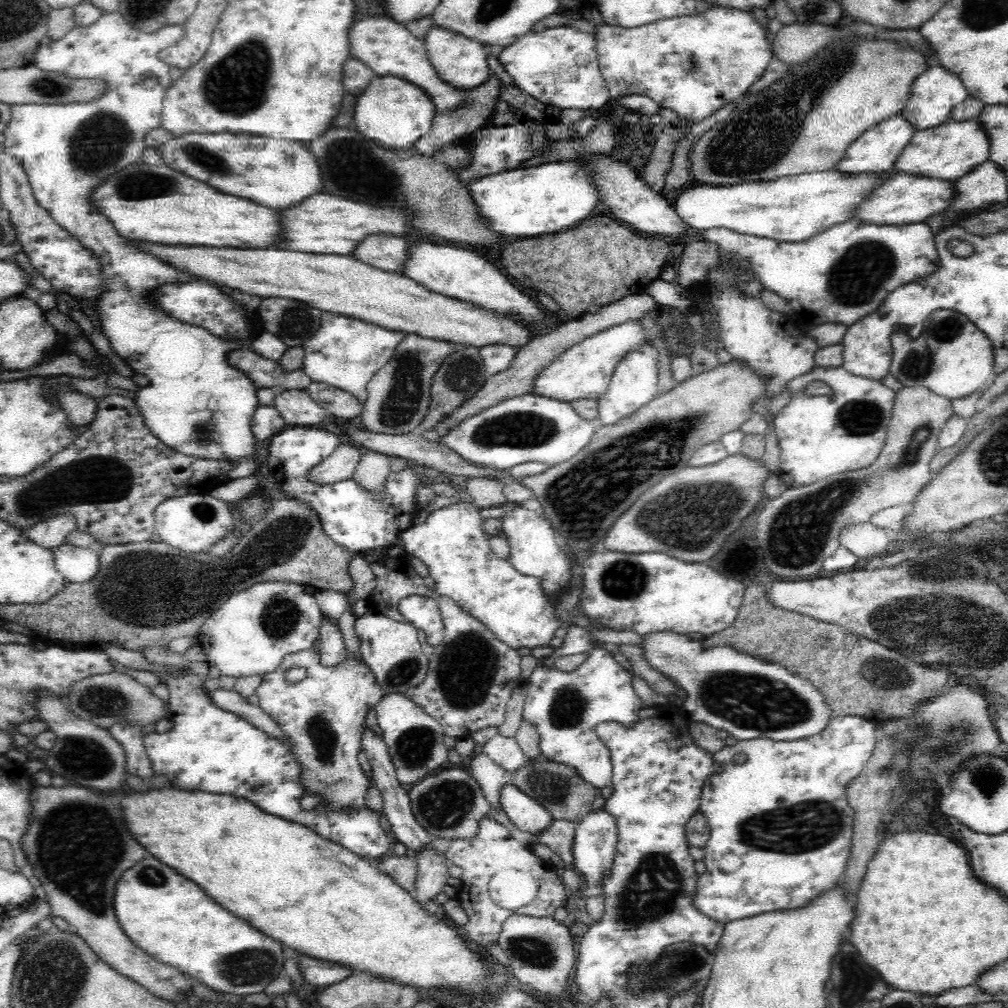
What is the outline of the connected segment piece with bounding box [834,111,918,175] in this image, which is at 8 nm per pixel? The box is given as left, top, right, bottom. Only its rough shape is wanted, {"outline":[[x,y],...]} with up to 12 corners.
{"outline":[[899,111],[863,132],[834,169],[892,171],[917,128]]}

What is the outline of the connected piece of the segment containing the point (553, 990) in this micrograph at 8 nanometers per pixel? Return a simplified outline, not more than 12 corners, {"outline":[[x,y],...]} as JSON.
{"outline":[[514,912],[498,949],[522,987],[566,996],[577,957],[552,917]]}

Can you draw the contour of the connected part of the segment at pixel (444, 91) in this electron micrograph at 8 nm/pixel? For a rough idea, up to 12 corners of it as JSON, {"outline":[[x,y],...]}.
{"outline":[[386,18],[350,28],[350,54],[375,74],[424,90],[436,114],[474,89],[439,79],[424,44]]}

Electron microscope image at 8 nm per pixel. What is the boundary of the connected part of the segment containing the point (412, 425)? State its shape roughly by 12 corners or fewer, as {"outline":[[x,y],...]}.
{"outline":[[407,334],[367,384],[360,429],[413,433],[458,346]]}

